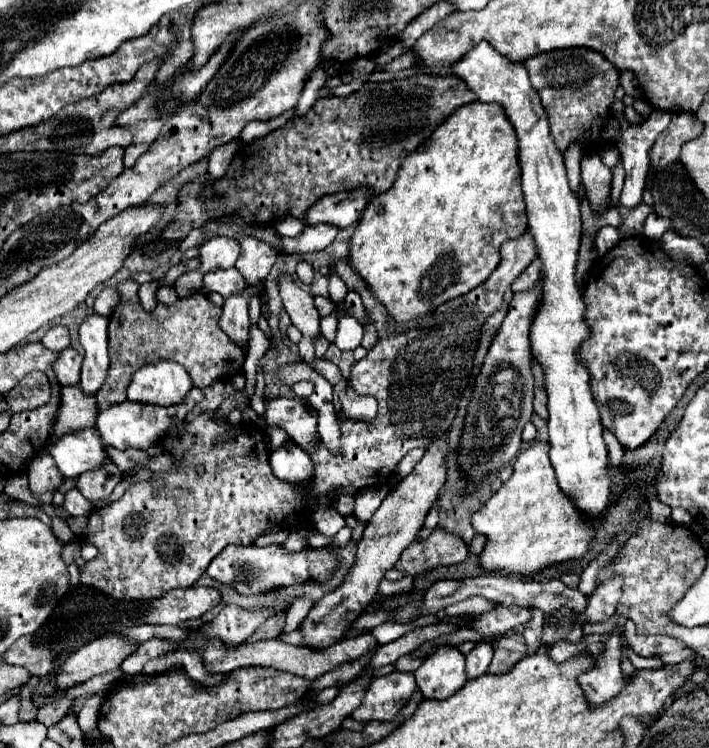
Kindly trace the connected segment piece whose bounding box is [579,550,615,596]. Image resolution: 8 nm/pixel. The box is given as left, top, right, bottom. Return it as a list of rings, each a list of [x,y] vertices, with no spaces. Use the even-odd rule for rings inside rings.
[[[605,550],[583,570],[583,574],[581,574],[581,584],[579,584],[579,590],[585,594],[585,596],[589,596],[589,592],[593,592],[595,590],[595,580],[597,580],[597,574],[599,574],[599,570],[605,566],[605,564],[609,564],[611,560],[613,560],[615,556],[609,556]]]

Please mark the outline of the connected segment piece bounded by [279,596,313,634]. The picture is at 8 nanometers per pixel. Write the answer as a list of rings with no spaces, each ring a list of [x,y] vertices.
[[[309,596],[297,598],[297,602],[287,610],[287,614],[285,614],[285,626],[283,626],[283,630],[279,634],[289,634],[289,632],[297,630],[299,624],[301,624],[301,620],[311,610],[311,606],[313,606],[313,600]]]

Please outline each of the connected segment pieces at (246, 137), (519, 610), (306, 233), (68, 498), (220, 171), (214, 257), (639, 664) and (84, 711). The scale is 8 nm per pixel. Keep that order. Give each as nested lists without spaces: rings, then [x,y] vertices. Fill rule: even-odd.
[[[293,110],[281,114],[281,116],[273,118],[273,120],[267,120],[267,122],[251,122],[251,124],[243,130],[243,144],[249,144],[251,140],[259,138],[261,134],[269,134],[269,132],[273,132],[275,128],[281,128],[289,118],[293,118]]]
[[[499,606],[487,614],[481,614],[479,618],[471,618],[471,630],[477,630],[485,636],[497,636],[505,634],[511,628],[529,622],[531,606]]]
[[[329,224],[305,226],[297,238],[283,238],[283,248],[289,254],[305,254],[305,252],[325,250],[335,240],[337,232],[339,232],[339,228],[329,226]]]
[[[73,488],[65,494],[65,510],[69,516],[85,516],[93,510],[93,504],[87,502],[77,488]]]
[[[235,140],[235,142],[229,142],[229,144],[225,144],[225,146],[215,148],[215,150],[211,152],[211,156],[209,156],[209,174],[213,174],[213,176],[223,176],[223,174],[227,172],[227,168],[229,168],[229,164],[231,164],[237,148],[239,148],[237,140]]]
[[[211,238],[199,248],[199,274],[207,274],[211,270],[219,268],[233,268],[239,258],[239,246],[233,242],[233,238]]]
[[[621,636],[621,650],[623,655],[627,656],[631,663],[634,665],[635,668],[642,670],[642,669],[657,669],[665,664],[658,658],[655,657],[641,657],[633,652],[632,649],[627,647],[624,637]]]
[[[95,694],[95,696],[91,696],[91,698],[83,704],[83,708],[79,710],[77,718],[79,718],[79,726],[81,726],[83,732],[95,730],[95,724],[97,724],[97,718],[99,718],[99,710],[101,710],[103,698],[105,698],[103,694]]]

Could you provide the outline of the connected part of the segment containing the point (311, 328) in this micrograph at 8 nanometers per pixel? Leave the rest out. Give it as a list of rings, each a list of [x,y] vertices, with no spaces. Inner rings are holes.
[[[287,272],[279,274],[279,290],[283,306],[287,310],[287,314],[291,316],[291,322],[301,330],[303,338],[297,344],[299,346],[299,354],[313,362],[315,360],[315,338],[321,336],[319,330],[319,314],[317,308],[313,304],[313,296],[309,292],[305,292],[303,288],[299,288],[293,278]]]

